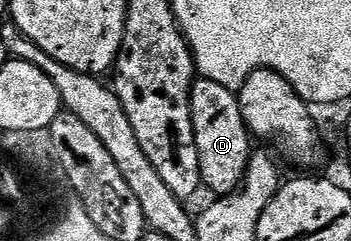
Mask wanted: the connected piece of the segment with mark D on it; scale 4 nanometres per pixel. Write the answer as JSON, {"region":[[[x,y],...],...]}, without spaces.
{"region":[[[199,78],[191,85],[191,119],[197,144],[200,183],[206,189],[208,186],[215,196],[235,193],[243,185],[253,153],[253,138],[242,119],[236,91],[221,88],[221,84],[208,78]]]}

